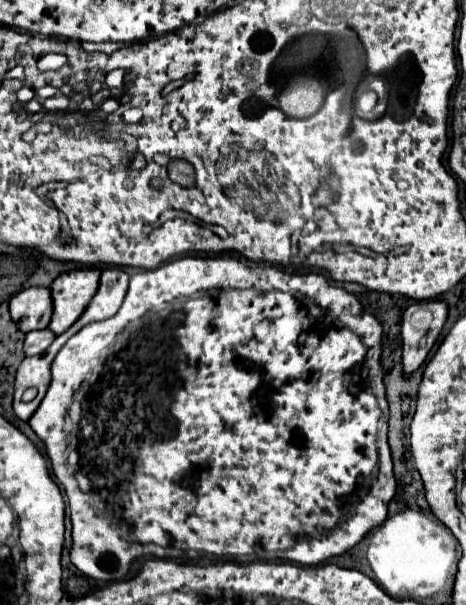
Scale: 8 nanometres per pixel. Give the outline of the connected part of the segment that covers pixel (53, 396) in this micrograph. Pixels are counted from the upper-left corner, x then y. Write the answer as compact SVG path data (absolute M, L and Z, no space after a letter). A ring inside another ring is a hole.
M218 254L218 256L208 256L208 258L184 256L178 260L166 262L154 270L142 270L134 274L130 278L128 296L120 312L108 320L92 322L84 326L58 352L52 364L50 388L42 404L30 418L30 426L40 438L40 442L44 444L44 450L50 458L52 472L68 496L70 518L72 518L72 538L74 538L74 544L70 550L72 564L84 576L90 576L102 582L114 582L114 580L124 578L130 572L132 562L140 558L142 552L144 556L148 554L146 544L160 546L164 550L174 546L184 552L194 550L194 552L204 552L204 554L214 554L214 556L234 556L234 558L252 556L262 562L270 562L270 560L306 562L308 558L308 564L314 564L314 566L322 564L324 560L332 556L340 556L352 550L372 528L380 526L380 522L386 520L388 502L396 494L396 478L392 470L392 456L390 456L388 436L386 436L388 400L386 400L386 386L384 386L384 366L380 358L382 358L382 324L378 322L378 318L374 314L364 314L362 302L354 298L354 294L342 288L334 288L322 274L310 272L308 276L288 276L280 268L260 268L260 266L250 264L246 258L238 258L234 254ZM328 312L338 316L342 324ZM128 394L130 396L134 394L134 404L126 408L126 416L130 416L130 420L122 416L122 406L128 406ZM66 420L70 420L70 432L74 432L74 436L94 436L94 442L80 440L80 446L76 450L78 454L82 450L82 456L74 454L74 444L66 448ZM376 468L378 468L378 478L372 484L372 490L368 492L368 496L360 498L358 504L352 504L352 512L348 512L350 494L354 498L360 478L374 474ZM298 544L300 544L300 552L294 552Z

